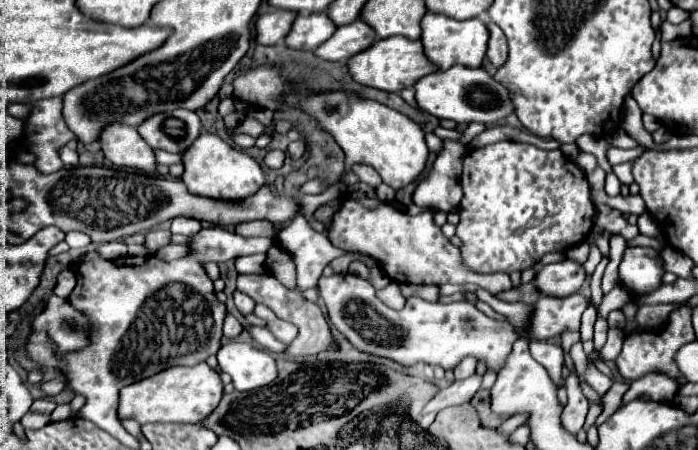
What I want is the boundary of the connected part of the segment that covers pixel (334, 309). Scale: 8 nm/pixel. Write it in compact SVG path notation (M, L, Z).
M351 273L321 277L317 289L327 305L331 323L353 347L379 357L389 357L403 367L423 361L429 365L441 365L443 369L453 369L461 359L471 355L485 359L489 369L499 371L517 339L517 333L509 323L489 319L467 301L443 305L409 297L407 305L401 311L395 311L377 299L375 287L369 281Z

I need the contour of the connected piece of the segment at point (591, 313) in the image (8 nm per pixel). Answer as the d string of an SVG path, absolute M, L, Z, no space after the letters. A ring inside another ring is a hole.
M591 305L591 307L585 311L583 321L581 321L581 341L593 339L593 325L595 325L595 319L597 319L597 311L595 311L595 307Z

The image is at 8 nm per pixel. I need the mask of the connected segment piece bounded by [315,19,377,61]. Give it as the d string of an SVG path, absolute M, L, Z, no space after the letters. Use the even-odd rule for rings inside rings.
M357 19L349 25L337 27L333 37L315 49L315 55L327 61L347 61L353 55L369 49L375 39L375 31L363 19Z

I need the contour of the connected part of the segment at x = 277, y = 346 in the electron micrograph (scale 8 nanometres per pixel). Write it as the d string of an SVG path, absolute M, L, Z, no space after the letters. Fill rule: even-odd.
M251 327L249 329L251 331L251 335L253 335L253 339L257 341L257 343L261 343L265 349L269 349L269 351L275 351L275 353L283 353L289 345L287 343L283 343L283 341L279 341L269 329L261 329L261 327Z

